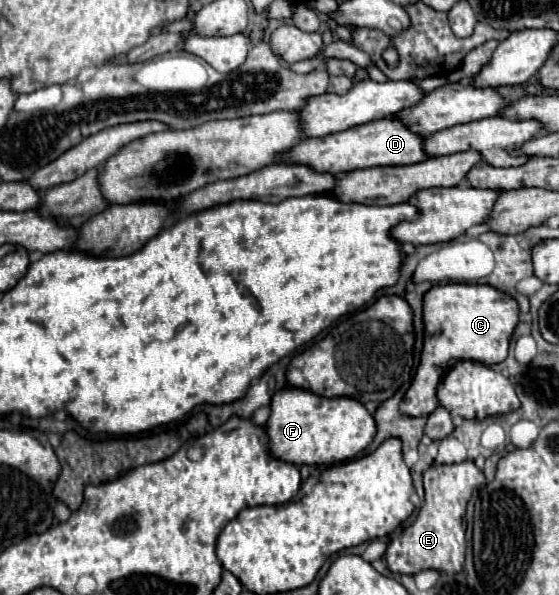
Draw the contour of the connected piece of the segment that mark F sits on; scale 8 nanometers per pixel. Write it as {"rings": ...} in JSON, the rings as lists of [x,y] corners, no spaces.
{"rings":[[[286,387],[272,397],[270,419],[266,431],[270,437],[270,451],[276,459],[294,465],[332,465],[354,459],[362,453],[376,435],[376,421],[368,409],[348,397],[320,397],[306,389]]]}

